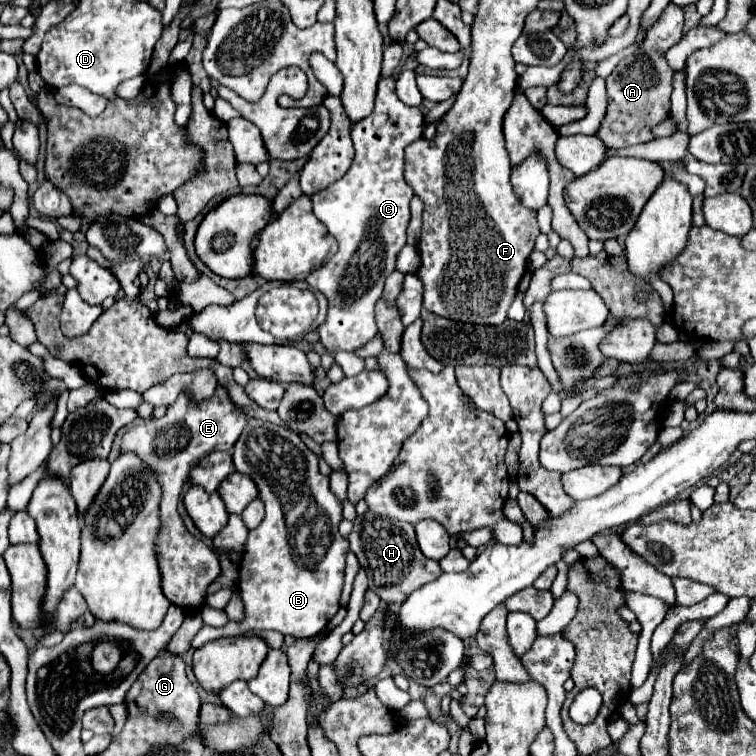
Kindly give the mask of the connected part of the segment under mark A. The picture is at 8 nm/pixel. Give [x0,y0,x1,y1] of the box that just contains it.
[598,3,684,149]

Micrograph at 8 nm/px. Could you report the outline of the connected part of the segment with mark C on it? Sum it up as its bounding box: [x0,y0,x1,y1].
[306,77,424,353]

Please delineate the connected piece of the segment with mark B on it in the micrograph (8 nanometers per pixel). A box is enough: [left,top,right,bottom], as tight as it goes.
[191,419,350,649]

